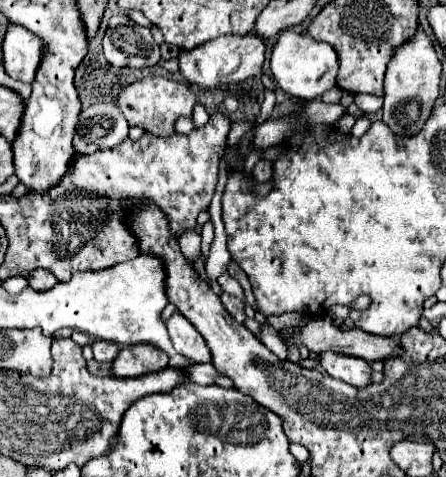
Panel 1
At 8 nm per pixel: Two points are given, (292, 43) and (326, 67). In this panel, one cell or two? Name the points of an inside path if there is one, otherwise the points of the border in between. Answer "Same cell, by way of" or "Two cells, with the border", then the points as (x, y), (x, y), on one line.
Same cell, by way of (305, 64)

